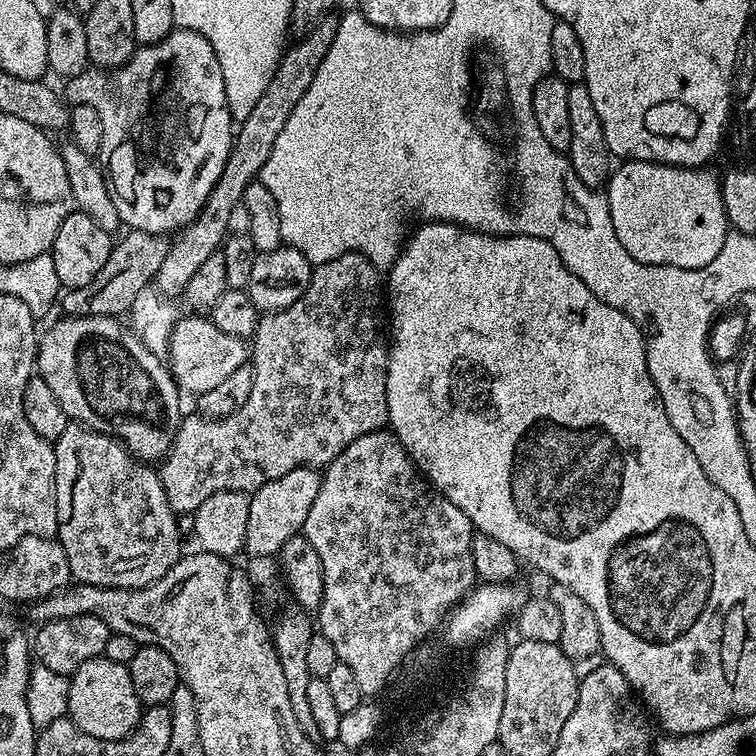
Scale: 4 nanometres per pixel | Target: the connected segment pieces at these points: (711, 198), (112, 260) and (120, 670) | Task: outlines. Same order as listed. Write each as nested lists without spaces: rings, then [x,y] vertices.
[[[624,160],[621,165],[621,168],[619,165],[609,176],[606,195],[610,206],[610,222],[614,222],[614,234],[618,234],[618,242],[622,242],[622,246],[626,246],[626,254],[630,254],[630,258],[634,258],[643,264],[665,264],[666,266],[678,266],[679,268],[701,268],[710,262],[714,262],[714,258],[718,258],[718,250],[722,250],[722,242],[726,242],[730,231],[728,215],[724,209],[725,189],[720,188],[719,178],[714,173],[707,172],[709,169],[704,166],[682,168],[678,164],[655,164],[649,160]]]
[[[128,230],[119,239],[113,243],[110,258],[106,258],[106,266],[98,270],[94,282],[86,286],[67,289],[63,293],[64,310],[62,312],[64,316],[123,317],[123,312],[124,315],[131,313],[134,298],[138,298],[138,294],[142,294],[142,290],[155,281],[158,266],[162,266],[168,253],[169,237]]]
[[[105,656],[82,662],[68,681],[68,715],[86,734],[103,740],[126,738],[140,725],[142,705],[134,694],[134,682],[130,682],[128,665],[110,662]]]

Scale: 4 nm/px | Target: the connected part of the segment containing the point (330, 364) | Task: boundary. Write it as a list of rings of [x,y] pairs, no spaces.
[[[342,252],[338,258],[317,263],[312,270],[310,286],[290,306],[286,306],[280,312],[266,312],[261,315],[256,333],[250,337],[250,367],[254,386],[250,386],[250,398],[242,402],[238,410],[229,416],[209,418],[199,414],[185,415],[180,421],[180,428],[172,439],[170,450],[163,460],[159,461],[158,471],[162,490],[166,490],[166,498],[170,506],[178,514],[191,514],[210,498],[210,494],[222,490],[234,490],[235,492],[254,493],[266,482],[274,482],[282,478],[282,474],[290,474],[295,468],[315,468],[327,466],[332,463],[354,438],[362,438],[362,434],[379,432],[388,424],[388,403],[386,402],[386,378],[388,377],[388,350],[390,347],[390,332],[386,327],[386,284],[382,279],[381,269],[377,268],[363,256],[361,252]]]

